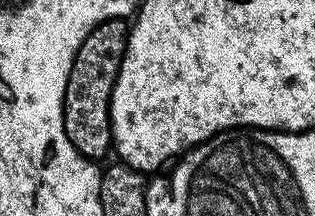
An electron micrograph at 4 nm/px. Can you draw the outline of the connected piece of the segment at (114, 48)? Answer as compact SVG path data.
M123 17L98 23L86 35L82 47L78 47L74 67L70 67L64 96L64 126L70 143L74 143L85 159L101 159L112 149L112 92L126 55L129 28L129 22Z

